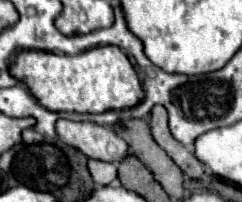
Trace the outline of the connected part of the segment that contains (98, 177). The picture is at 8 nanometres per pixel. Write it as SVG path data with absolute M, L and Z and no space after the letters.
M89 160L89 172L97 186L107 186L117 180L117 164L111 164L111 162Z

